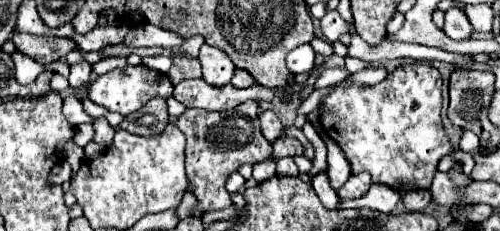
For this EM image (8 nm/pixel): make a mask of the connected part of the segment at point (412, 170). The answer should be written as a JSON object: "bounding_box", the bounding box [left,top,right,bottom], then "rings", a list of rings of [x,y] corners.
{"bounding_box":[320,63,452,191],"rings":[[[410,63],[398,67],[382,83],[372,87],[338,83],[338,87],[320,103],[322,127],[326,129],[330,139],[336,141],[344,151],[352,167],[352,173],[358,175],[362,171],[368,171],[374,183],[388,185],[396,191],[430,189],[432,179],[438,171],[438,161],[444,155],[452,153],[452,143],[444,131],[440,111],[442,111],[442,75],[438,73],[438,69],[424,63]]]}

